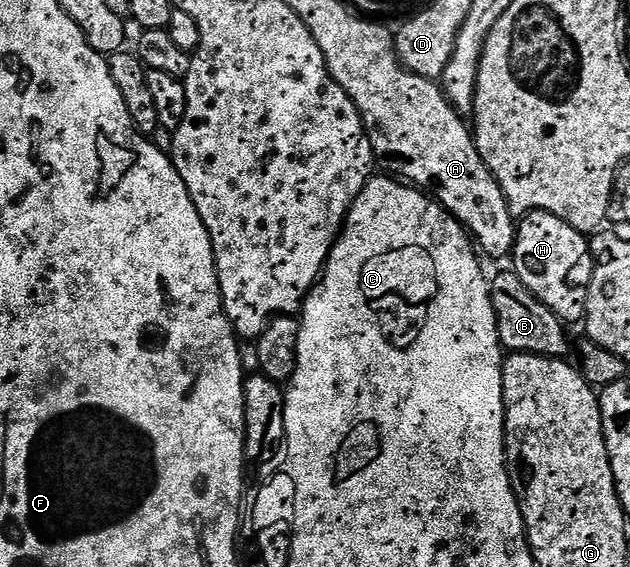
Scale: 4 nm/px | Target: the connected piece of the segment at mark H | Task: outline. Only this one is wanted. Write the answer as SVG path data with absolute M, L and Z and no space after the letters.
M532 211L519 220L516 229L516 240L512 246L510 262L515 278L531 295L540 302L564 317L572 307L572 291L568 288L568 278L572 270L580 263L584 251L586 255L586 239L566 221L554 217L549 211Z

